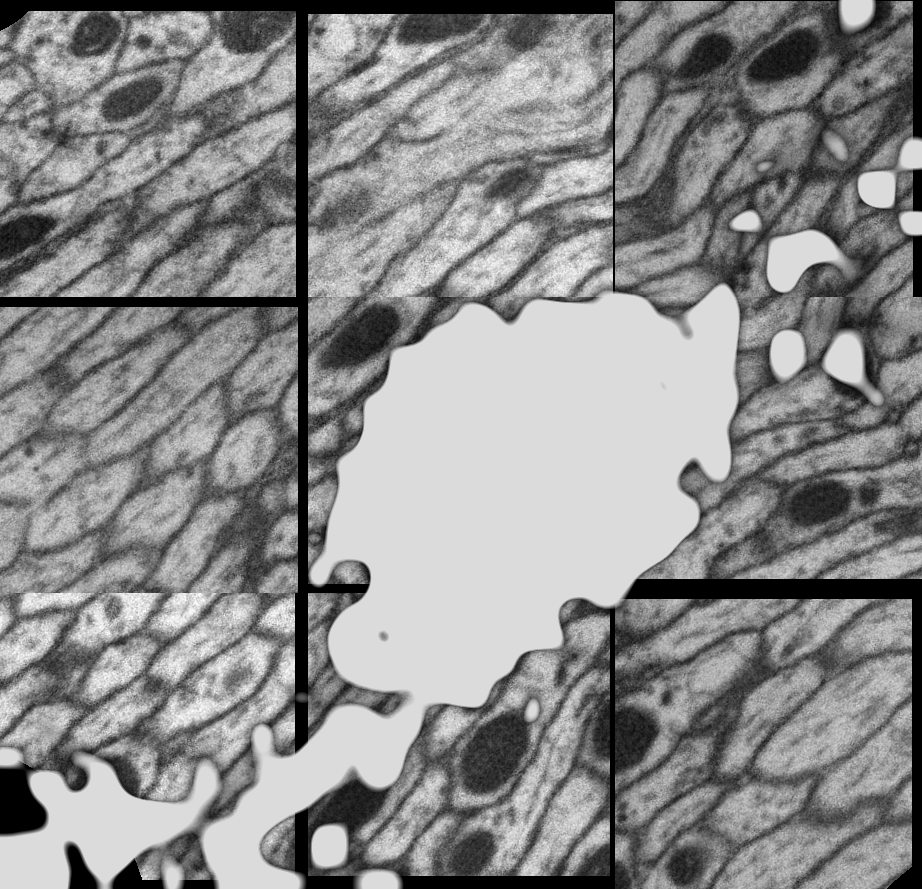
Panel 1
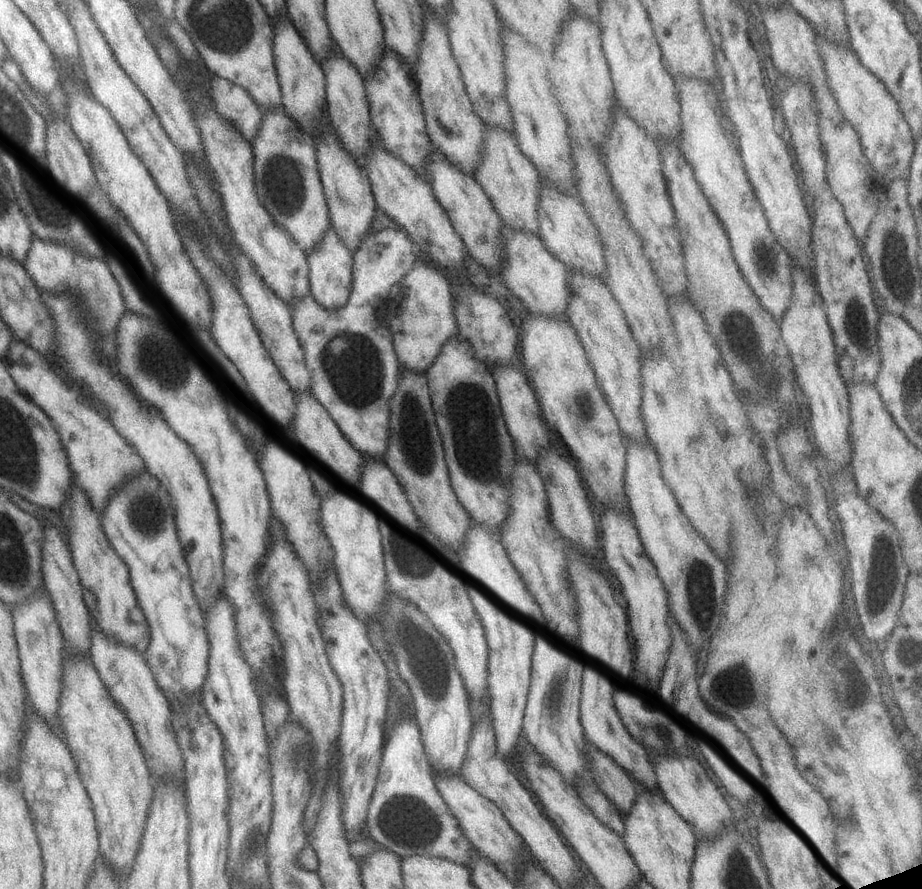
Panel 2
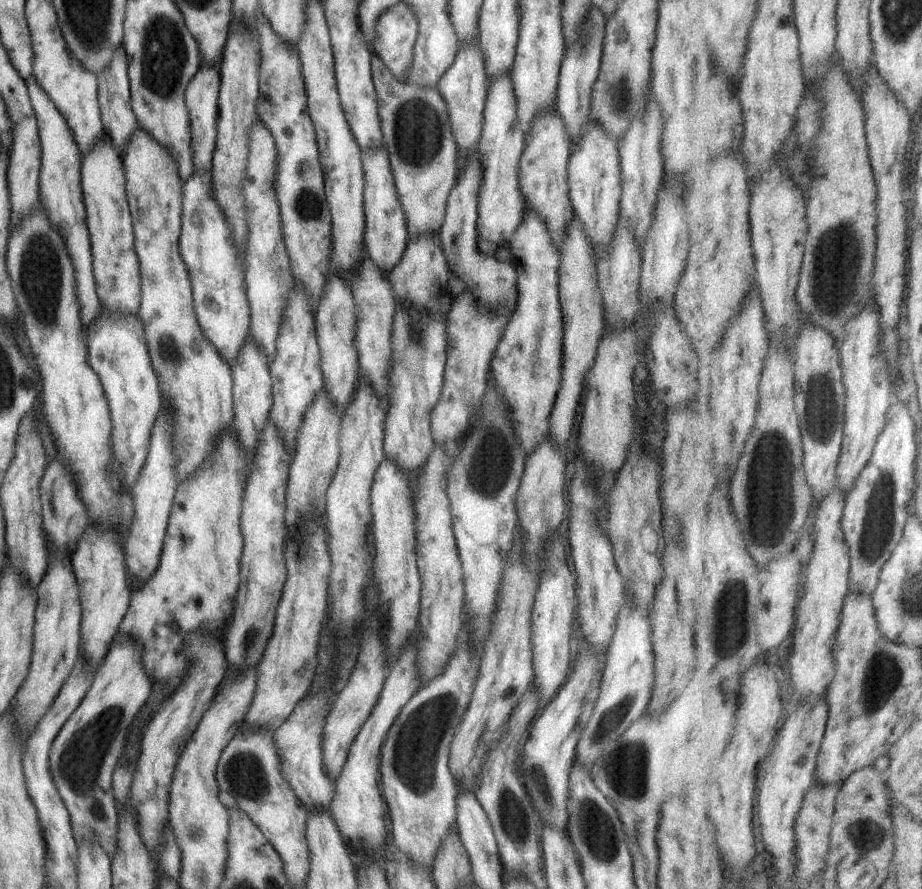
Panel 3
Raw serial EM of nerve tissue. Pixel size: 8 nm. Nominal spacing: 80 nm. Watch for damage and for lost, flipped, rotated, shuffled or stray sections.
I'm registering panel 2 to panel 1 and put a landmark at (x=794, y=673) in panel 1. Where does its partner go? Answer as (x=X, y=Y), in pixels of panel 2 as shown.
(x=149, y=699)

